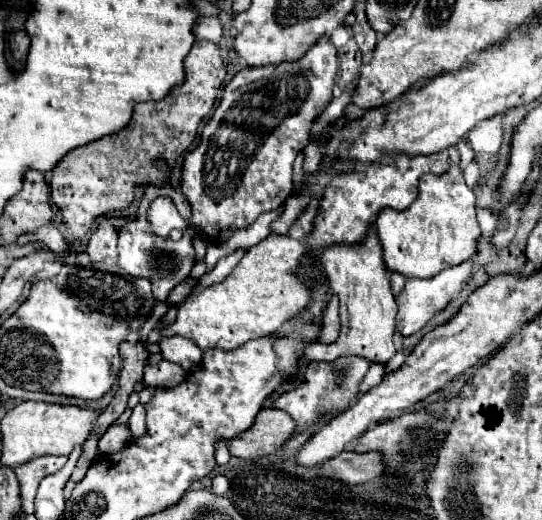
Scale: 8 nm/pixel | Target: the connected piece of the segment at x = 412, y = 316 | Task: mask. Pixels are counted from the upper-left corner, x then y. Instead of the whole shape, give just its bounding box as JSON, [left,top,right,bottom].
[396,238,498,336]

